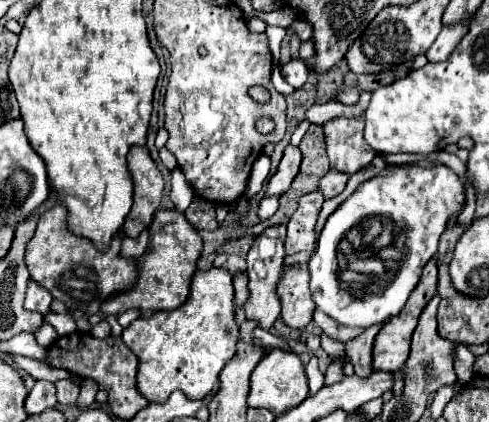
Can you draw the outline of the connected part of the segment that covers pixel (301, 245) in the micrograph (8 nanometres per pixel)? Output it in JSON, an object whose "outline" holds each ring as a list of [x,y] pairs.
{"outline":[[[321,192],[307,194],[299,200],[299,208],[287,224],[287,240],[285,240],[287,254],[315,250],[315,222],[323,206],[323,200],[325,198]]]}

